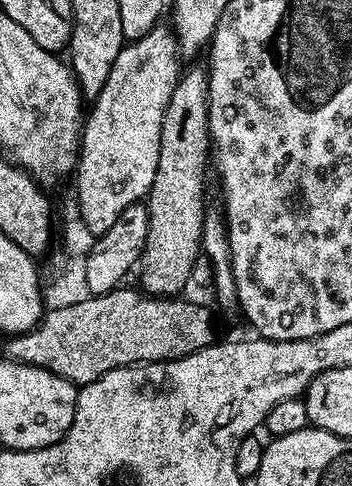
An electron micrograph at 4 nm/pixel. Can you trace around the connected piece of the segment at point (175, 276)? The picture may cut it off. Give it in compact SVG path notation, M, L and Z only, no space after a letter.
M202 63L182 69L173 94L169 94L169 106L165 106L165 118L161 118L161 154L157 154L157 174L153 186L147 191L145 205L148 212L148 236L143 256L137 265L138 287L146 295L158 298L175 298L183 287L191 284L193 262L201 254L202 230L205 206L203 206L203 171L208 171L212 155L209 134L209 78Z

